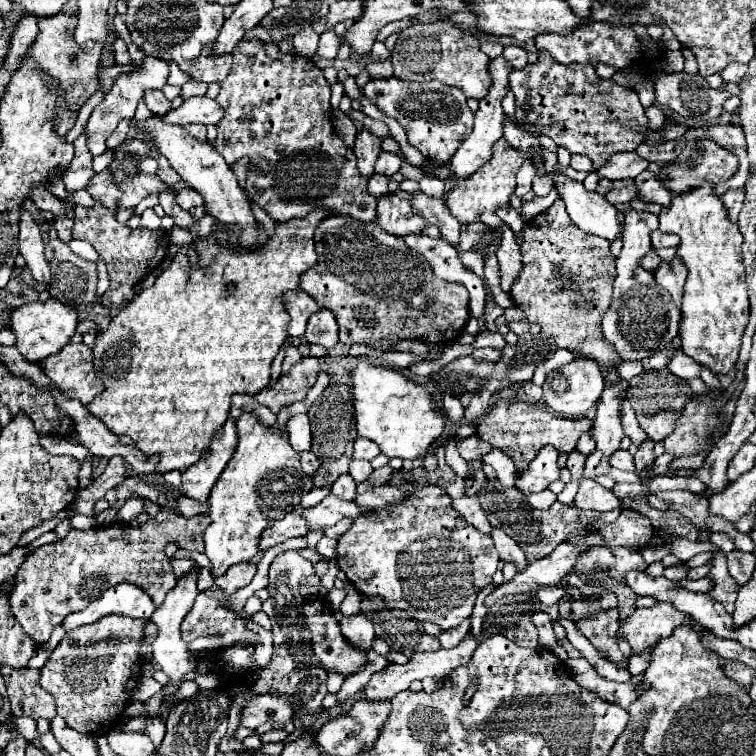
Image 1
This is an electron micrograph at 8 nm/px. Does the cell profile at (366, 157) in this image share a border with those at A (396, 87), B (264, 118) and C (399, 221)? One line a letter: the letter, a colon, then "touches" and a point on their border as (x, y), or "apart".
A: apart
B: touches (356, 164)
C: apart

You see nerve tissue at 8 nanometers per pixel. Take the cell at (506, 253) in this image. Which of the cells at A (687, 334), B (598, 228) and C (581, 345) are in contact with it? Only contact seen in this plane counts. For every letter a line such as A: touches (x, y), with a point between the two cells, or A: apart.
A: apart
B: apart
C: touches (521, 265)

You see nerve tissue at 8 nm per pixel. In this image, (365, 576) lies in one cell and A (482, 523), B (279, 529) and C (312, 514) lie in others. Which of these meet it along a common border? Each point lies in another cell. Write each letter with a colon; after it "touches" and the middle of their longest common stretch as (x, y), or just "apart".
A: touches (467, 521)
B: apart
C: touches (362, 514)

